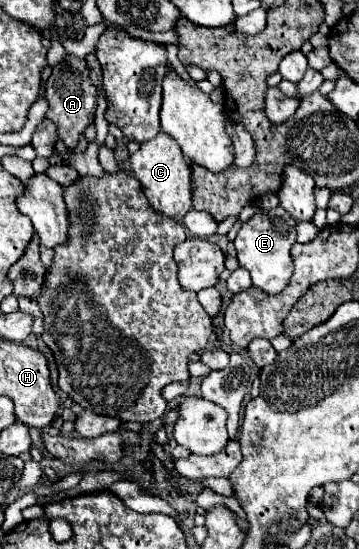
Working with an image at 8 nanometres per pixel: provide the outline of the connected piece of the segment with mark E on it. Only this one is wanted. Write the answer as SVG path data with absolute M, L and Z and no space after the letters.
M280 206L276 210L258 210L248 222L242 224L234 246L236 256L242 268L246 268L252 276L252 286L260 288L268 294L280 294L294 274L294 264L290 258L290 248L296 242L296 220Z

